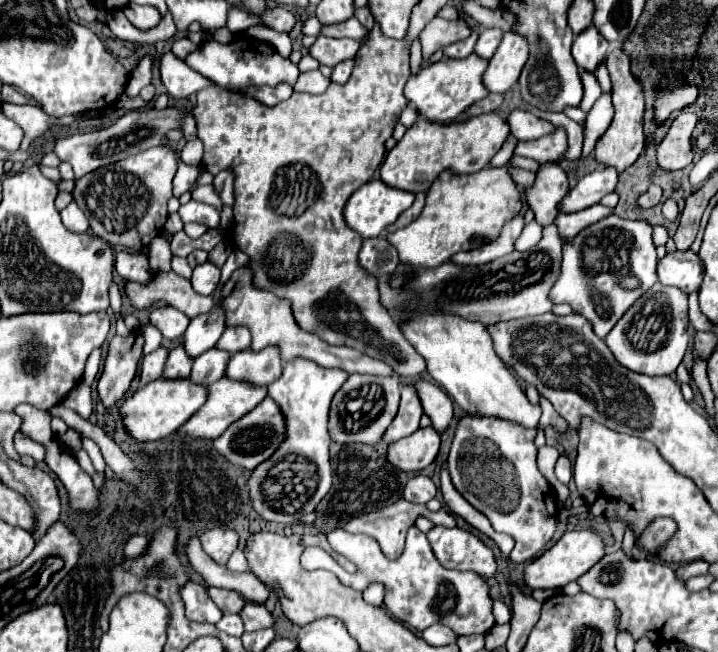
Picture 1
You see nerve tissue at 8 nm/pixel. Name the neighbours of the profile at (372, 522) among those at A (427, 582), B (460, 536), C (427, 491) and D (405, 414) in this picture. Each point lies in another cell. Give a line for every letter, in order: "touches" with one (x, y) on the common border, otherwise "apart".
A: touches (378, 542)
B: touches (444, 526)
C: touches (413, 501)
D: apart

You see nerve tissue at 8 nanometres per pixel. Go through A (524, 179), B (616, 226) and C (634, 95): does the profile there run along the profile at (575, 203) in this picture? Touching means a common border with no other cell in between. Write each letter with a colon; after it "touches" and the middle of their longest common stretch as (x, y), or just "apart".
A: apart
B: apart
C: touches (612, 167)

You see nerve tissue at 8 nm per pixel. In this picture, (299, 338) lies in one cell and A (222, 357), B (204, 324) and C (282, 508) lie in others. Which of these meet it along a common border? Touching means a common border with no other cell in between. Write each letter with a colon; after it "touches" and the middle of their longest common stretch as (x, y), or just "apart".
A: apart
B: touches (224, 313)
C: touches (319, 363)

